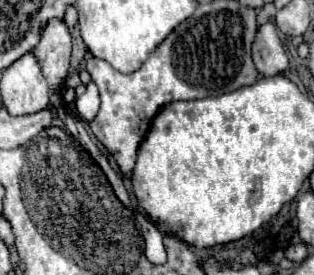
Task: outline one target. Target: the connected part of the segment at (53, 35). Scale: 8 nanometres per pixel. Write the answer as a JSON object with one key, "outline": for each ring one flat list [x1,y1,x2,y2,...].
{"outline":[[49,21,41,33,41,41,35,47,35,57,41,65,51,93,67,91,69,59,71,59,71,35,63,21]]}

